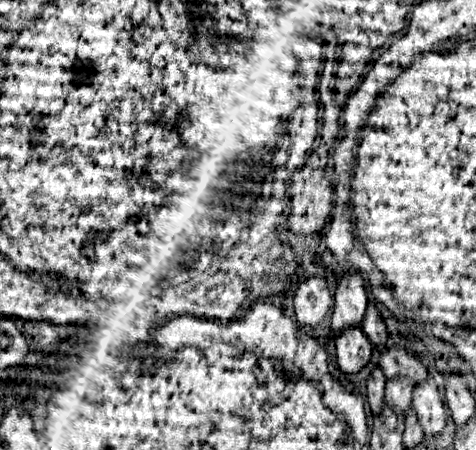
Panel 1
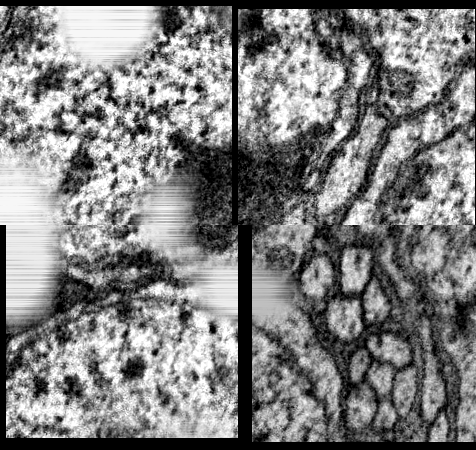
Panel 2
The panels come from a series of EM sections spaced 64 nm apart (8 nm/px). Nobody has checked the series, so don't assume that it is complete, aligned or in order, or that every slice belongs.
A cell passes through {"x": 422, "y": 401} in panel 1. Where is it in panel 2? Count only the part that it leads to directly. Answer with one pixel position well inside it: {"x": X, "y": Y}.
{"x": 405, "y": 384}

